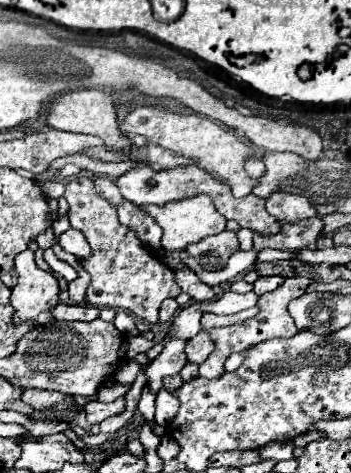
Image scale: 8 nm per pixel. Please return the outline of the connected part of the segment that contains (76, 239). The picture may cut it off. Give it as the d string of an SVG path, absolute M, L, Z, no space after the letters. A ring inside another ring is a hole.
M71 227L59 237L59 245L63 251L67 251L75 257L89 257L91 255L91 247L89 247L87 239L83 237L83 233L77 229L71 229Z

